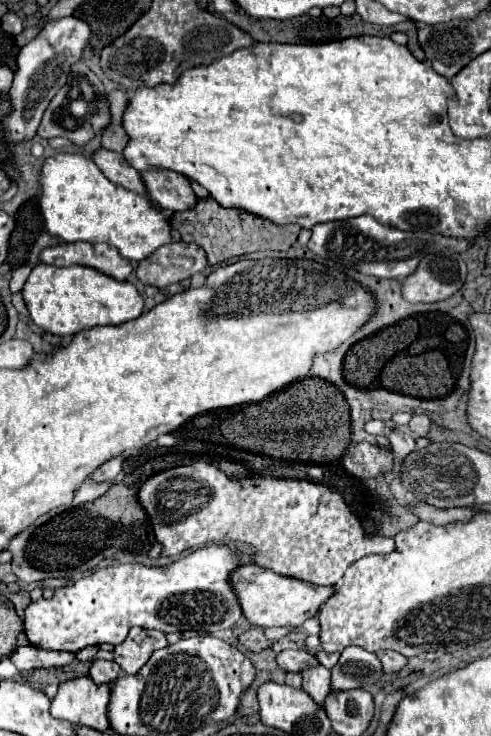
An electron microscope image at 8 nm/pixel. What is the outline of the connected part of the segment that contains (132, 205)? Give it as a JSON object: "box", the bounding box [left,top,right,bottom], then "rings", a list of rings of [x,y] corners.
{"box":[40,154,172,260],"rings":[[[56,154],[42,166],[40,212],[48,234],[64,242],[104,242],[128,260],[144,260],[156,248],[172,242],[170,226],[146,196],[138,196],[112,184],[90,158],[80,154]]]}

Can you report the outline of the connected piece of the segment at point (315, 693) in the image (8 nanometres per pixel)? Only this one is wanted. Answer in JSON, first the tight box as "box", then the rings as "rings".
{"box":[302,666,332,704],"rings":[[[314,666],[302,672],[304,682],[302,682],[302,690],[306,694],[312,696],[312,700],[316,700],[316,704],[324,704],[324,698],[332,692],[330,686],[330,672],[324,666]]]}

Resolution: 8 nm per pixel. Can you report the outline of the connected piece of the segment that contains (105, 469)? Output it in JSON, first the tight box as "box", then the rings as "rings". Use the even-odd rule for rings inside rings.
{"box":[92,456,124,482],"rings":[[[116,456],[116,458],[104,462],[104,464],[94,472],[92,478],[98,480],[98,482],[114,482],[116,476],[118,476],[118,472],[122,470],[122,462],[124,462],[124,456]]]}

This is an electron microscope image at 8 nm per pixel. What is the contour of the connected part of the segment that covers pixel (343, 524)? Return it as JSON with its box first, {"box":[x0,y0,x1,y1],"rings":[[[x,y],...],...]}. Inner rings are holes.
{"box":[138,462,394,586],"rings":[[[194,462],[186,466],[166,468],[138,486],[138,502],[146,510],[154,536],[162,544],[160,556],[176,556],[184,550],[208,542],[242,542],[252,546],[256,562],[262,568],[274,570],[282,576],[306,580],[320,586],[334,586],[346,572],[348,564],[368,554],[388,554],[394,550],[394,538],[366,536],[358,516],[348,508],[342,494],[324,484],[310,480],[272,478],[272,476],[246,476],[230,478],[208,462]]]}

